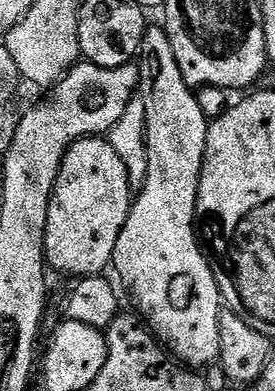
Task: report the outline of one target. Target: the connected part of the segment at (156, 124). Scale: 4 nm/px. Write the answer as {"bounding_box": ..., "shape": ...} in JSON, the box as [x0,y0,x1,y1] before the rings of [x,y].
{"bounding_box":[111,27,222,370],"shape":[[[149,27],[145,31],[138,67],[138,95],[142,102],[146,102],[148,169],[146,182],[133,199],[126,226],[122,226],[122,234],[118,234],[111,267],[116,268],[115,279],[120,279],[128,287],[136,303],[135,311],[152,329],[153,336],[179,363],[193,370],[204,370],[207,364],[215,365],[220,359],[218,322],[222,311],[220,287],[202,251],[196,230],[196,199],[210,121],[206,114],[202,114],[202,106],[198,106],[196,92],[188,85],[186,78],[182,78],[182,70],[178,70],[178,58],[174,58],[174,46],[170,46],[170,38],[164,33],[163,27]]]}

